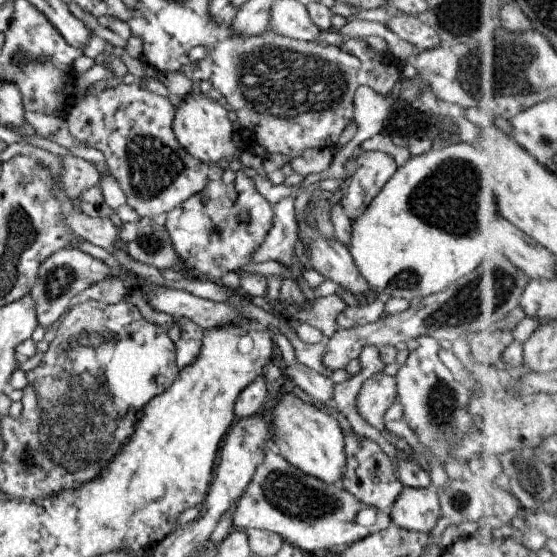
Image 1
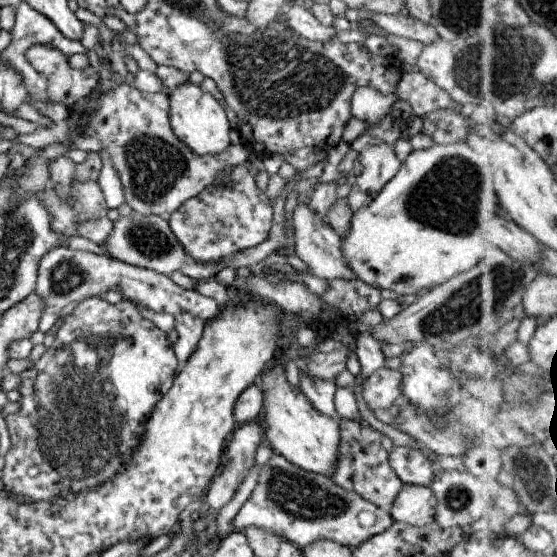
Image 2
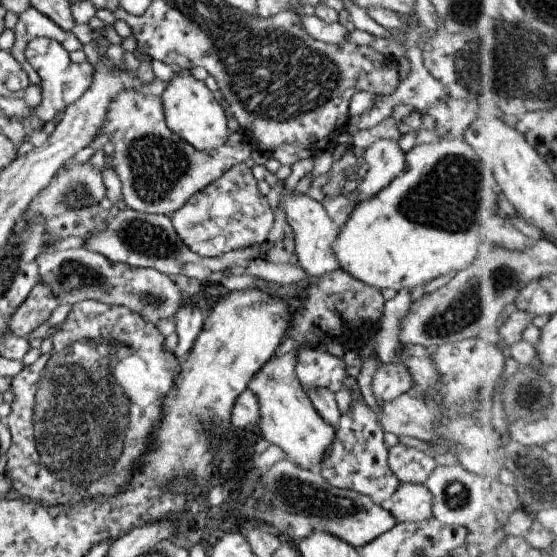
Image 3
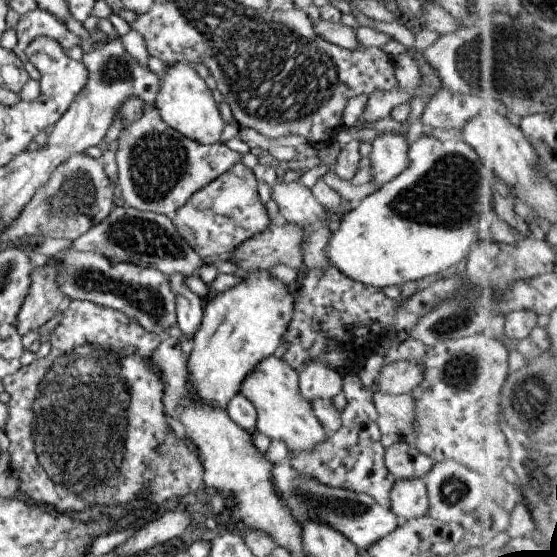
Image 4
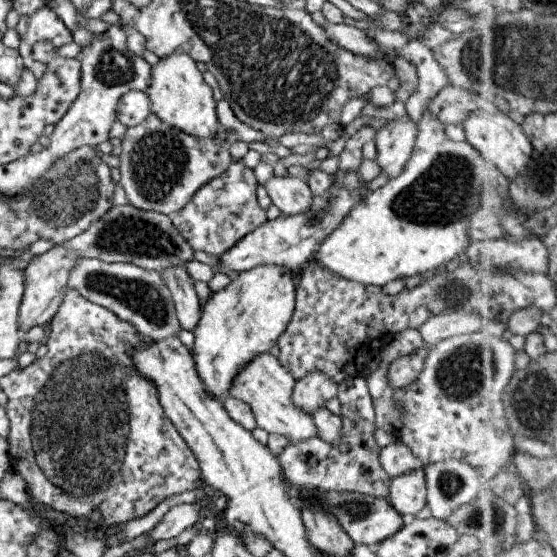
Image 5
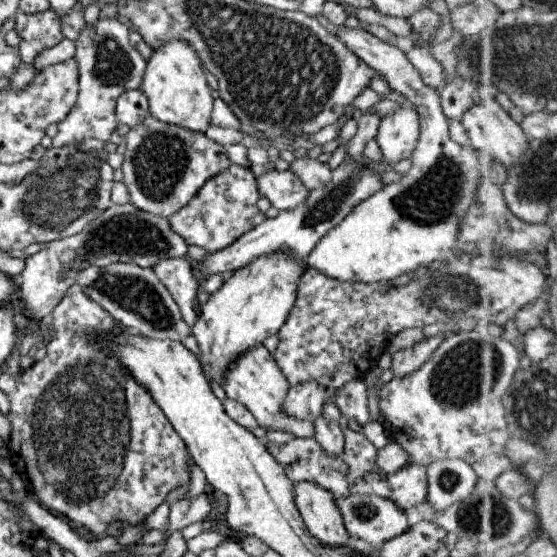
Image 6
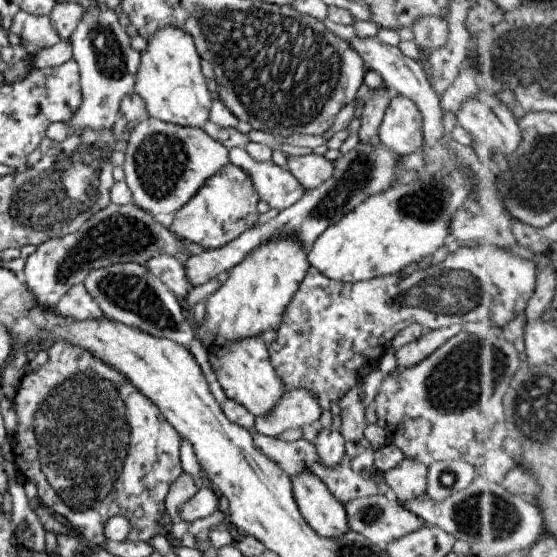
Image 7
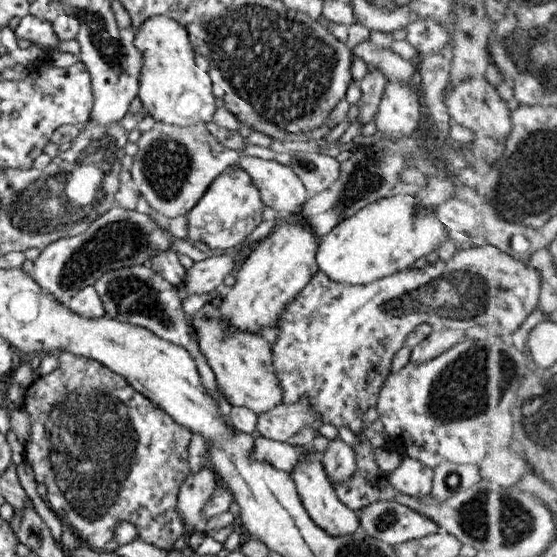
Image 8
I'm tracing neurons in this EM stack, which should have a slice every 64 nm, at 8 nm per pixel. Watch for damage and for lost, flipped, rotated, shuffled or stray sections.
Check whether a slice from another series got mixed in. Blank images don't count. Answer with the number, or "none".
none

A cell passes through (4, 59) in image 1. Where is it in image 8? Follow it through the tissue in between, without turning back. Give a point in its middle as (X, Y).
(40, 34)

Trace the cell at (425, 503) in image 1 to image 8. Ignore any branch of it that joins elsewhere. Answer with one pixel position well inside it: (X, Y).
(414, 479)

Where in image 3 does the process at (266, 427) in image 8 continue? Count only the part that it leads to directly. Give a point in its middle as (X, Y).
(316, 370)

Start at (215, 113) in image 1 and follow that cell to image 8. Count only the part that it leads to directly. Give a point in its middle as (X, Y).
(176, 82)

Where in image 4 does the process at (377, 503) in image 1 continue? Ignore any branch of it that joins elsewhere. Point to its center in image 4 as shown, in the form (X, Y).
(353, 460)

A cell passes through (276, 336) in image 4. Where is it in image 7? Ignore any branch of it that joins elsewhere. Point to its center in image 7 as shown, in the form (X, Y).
(257, 294)

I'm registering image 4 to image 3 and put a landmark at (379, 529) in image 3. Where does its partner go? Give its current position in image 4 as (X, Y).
(379, 529)

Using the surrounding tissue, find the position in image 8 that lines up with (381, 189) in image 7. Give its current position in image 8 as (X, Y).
(388, 193)

